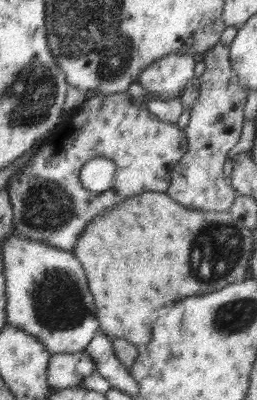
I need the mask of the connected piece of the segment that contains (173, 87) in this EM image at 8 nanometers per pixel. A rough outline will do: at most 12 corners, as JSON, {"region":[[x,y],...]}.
{"region":[[167,54],[136,81],[161,100],[179,98],[193,55]]}

